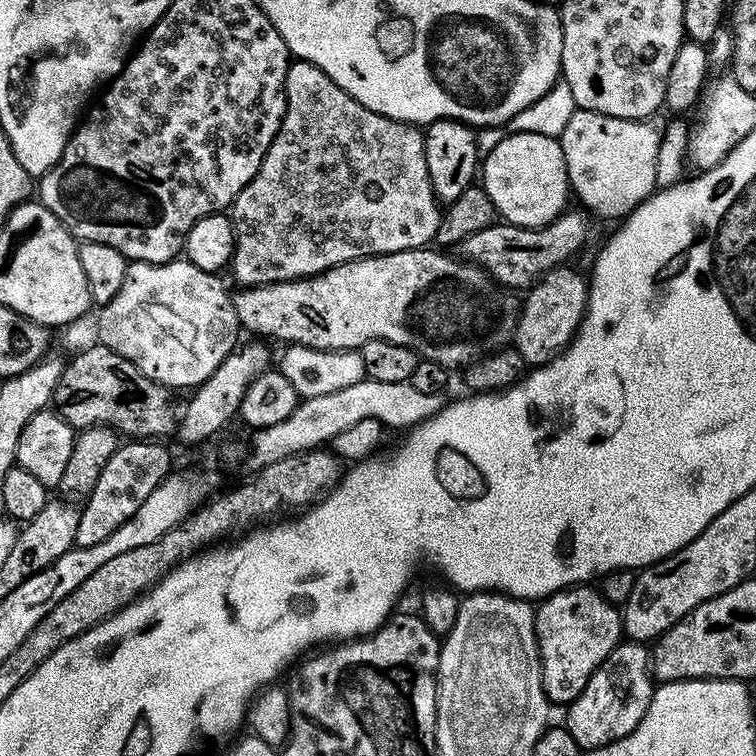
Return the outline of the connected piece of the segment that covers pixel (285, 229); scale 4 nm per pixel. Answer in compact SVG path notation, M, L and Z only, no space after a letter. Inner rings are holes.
M293 59L289 63L284 93L286 94L286 110L278 126L278 134L274 134L274 142L270 142L270 150L266 150L266 158L262 158L262 166L258 166L258 174L250 178L242 194L234 198L230 209L232 231L236 234L236 246L232 250L230 273L232 272L233 278L237 280L237 285L257 288L263 284L277 284L287 280L306 280L342 262L360 260L364 256L385 256L391 252L431 245L436 239L436 231L440 225L442 205L430 186L430 170L426 170L426 146L423 131L415 124L386 118L362 106L362 102L358 102L349 92L339 88L324 71L311 64L309 60Z

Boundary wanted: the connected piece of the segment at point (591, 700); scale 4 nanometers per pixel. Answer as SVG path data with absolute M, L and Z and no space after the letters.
M621 642L594 670L586 690L567 705L569 734L581 750L601 748L610 742L626 738L642 722L652 701L654 680L650 675L650 652L643 643Z

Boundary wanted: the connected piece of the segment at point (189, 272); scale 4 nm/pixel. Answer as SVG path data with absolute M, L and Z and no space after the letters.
M177 258L165 264L147 264L141 260L129 263L126 278L122 278L122 290L118 290L110 303L99 309L99 343L122 354L122 358L142 370L146 378L163 384L169 390L199 388L206 378L210 378L210 374L214 374L214 370L218 370L221 362L237 347L241 339L239 336L242 336L232 296L224 289L220 278L215 272L194 266L186 258Z

